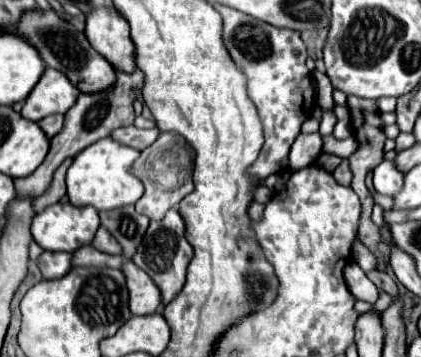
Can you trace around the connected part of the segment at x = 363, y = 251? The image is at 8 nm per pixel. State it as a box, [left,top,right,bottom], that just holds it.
[353,240,375,272]

